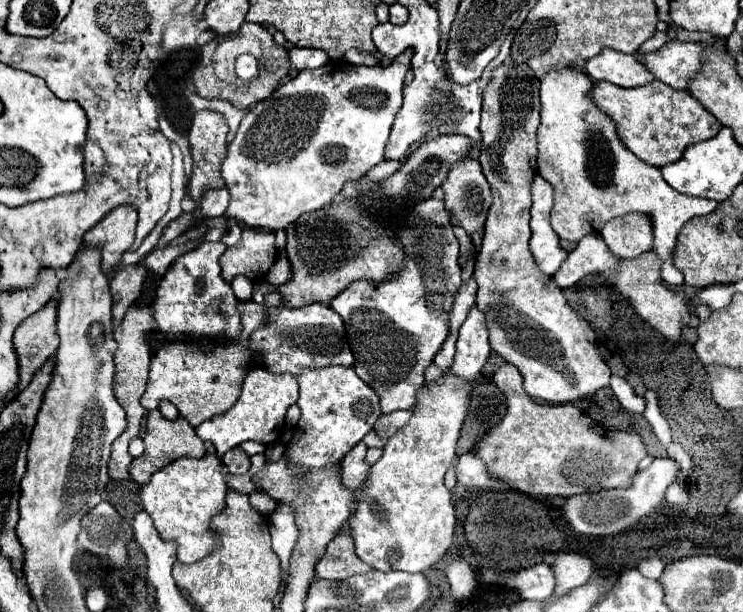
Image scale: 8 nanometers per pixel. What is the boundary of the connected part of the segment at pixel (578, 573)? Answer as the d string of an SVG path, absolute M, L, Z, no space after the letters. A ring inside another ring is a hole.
M559 551L555 553L555 563L551 565L555 579L557 579L557 589L555 595L565 595L573 587L585 585L593 573L591 561L575 551Z

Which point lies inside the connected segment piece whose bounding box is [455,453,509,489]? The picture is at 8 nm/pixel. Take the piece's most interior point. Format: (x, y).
(471, 472)

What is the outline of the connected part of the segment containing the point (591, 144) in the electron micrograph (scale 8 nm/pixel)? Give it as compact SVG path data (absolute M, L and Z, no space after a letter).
M561 67L551 69L540 81L540 125L537 130L537 171L541 177L545 177L553 189L555 189L555 205L551 209L551 227L561 239L567 241L579 241L583 235L599 231L605 221L611 221L619 215L625 215L629 211L639 211L651 215L653 231L655 231L655 243L653 251L661 255L663 267L661 275L665 283L683 283L683 273L673 265L673 249L675 249L675 237L679 235L681 227L697 217L697 215L709 215L719 203L713 199L701 199L701 197L687 197L679 191L673 191L665 179L661 179L661 169L653 167L635 155L629 153L621 137L617 135L617 125L613 125L613 119L609 119L607 113L603 113L595 101L589 97L595 83L589 79L589 75L577 67Z

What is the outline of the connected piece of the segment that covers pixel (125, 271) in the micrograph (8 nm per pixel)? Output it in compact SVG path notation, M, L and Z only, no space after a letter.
M143 263L123 265L115 271L109 281L111 297L113 297L113 323L119 325L127 307L135 303L143 289L143 281L147 277L147 267Z

